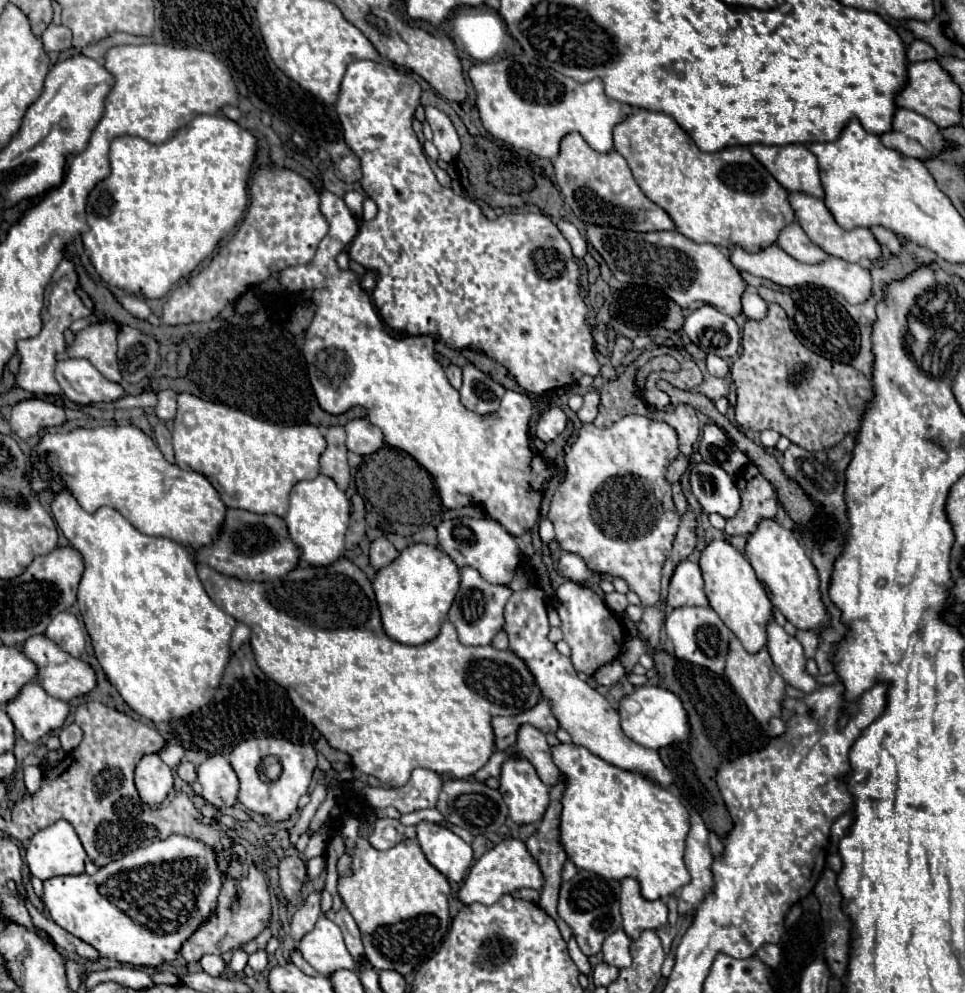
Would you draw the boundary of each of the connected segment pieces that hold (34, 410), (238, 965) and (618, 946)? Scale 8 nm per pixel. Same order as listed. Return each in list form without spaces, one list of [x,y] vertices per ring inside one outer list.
[[[25,399],[13,407],[11,413],[11,429],[21,437],[29,439],[45,427],[57,427],[65,423],[65,411],[49,401],[41,399]]]
[[[237,949],[231,963],[229,963],[229,969],[235,973],[241,973],[245,969],[245,965],[247,965],[247,953],[243,949]]]
[[[621,929],[615,931],[603,943],[603,961],[607,961],[607,965],[615,965],[617,969],[629,967],[631,965],[629,945],[631,945],[631,939]]]

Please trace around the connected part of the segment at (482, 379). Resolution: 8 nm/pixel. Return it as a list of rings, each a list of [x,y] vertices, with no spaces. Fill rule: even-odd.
[[[463,367],[463,385],[459,389],[461,403],[475,413],[493,413],[503,397],[503,387],[483,371]]]

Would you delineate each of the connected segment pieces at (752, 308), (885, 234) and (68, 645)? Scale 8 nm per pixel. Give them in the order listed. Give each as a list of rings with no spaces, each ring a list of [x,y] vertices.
[[[747,289],[743,295],[743,313],[747,319],[761,321],[767,315],[767,303],[755,293],[755,289]]]
[[[871,227],[871,231],[873,231],[873,235],[877,237],[877,241],[879,241],[883,247],[887,247],[893,255],[899,255],[899,253],[901,253],[901,243],[899,243],[899,239],[897,239],[895,233],[891,233],[891,231],[883,229],[883,227]]]
[[[63,611],[55,615],[45,631],[45,635],[57,643],[63,651],[67,651],[73,657],[79,657],[85,649],[85,635],[77,621],[77,617],[69,611]]]

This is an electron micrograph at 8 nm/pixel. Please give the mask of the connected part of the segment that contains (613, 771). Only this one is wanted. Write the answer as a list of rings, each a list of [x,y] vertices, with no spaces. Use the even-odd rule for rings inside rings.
[[[557,745],[551,749],[553,761],[559,771],[567,777],[567,789],[563,793],[563,811],[561,811],[561,843],[567,857],[585,871],[597,873],[607,879],[625,879],[633,877],[641,885],[641,895],[647,901],[667,899],[675,895],[691,875],[685,867],[685,839],[689,833],[689,811],[673,791],[657,787],[651,779],[639,777],[635,773],[623,771],[605,763],[601,757],[593,755],[585,747],[577,745]]]

